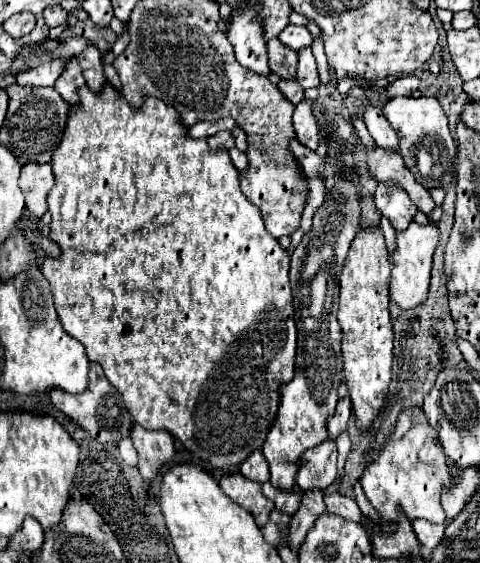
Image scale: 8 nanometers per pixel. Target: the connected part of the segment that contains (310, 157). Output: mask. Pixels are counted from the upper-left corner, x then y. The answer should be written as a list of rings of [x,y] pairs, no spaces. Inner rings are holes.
[[[295,137],[289,141],[289,147],[291,147],[295,159],[301,163],[301,167],[303,167],[303,171],[305,171],[307,177],[313,177],[313,175],[317,175],[317,173],[321,173],[321,171],[325,169],[323,151],[321,151],[321,153],[311,151],[311,149],[307,149],[305,145],[301,145]]]

